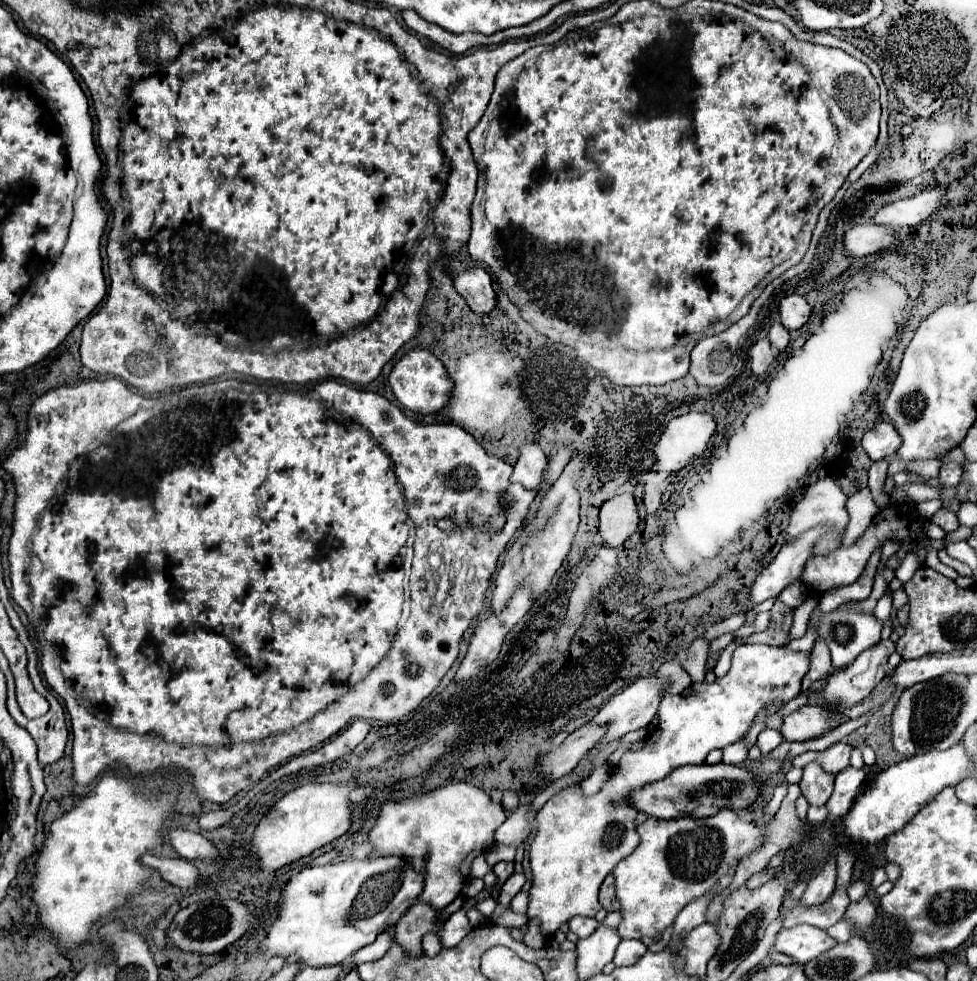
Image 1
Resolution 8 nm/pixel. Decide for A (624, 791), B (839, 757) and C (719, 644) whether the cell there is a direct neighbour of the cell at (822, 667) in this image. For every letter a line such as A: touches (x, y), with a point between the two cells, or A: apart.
A: touches (807, 672)
B: apart
C: apart

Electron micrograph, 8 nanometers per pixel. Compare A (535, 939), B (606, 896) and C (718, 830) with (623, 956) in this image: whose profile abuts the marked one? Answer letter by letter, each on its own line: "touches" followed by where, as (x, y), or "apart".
A: apart
B: apart
C: touches (631, 939)

